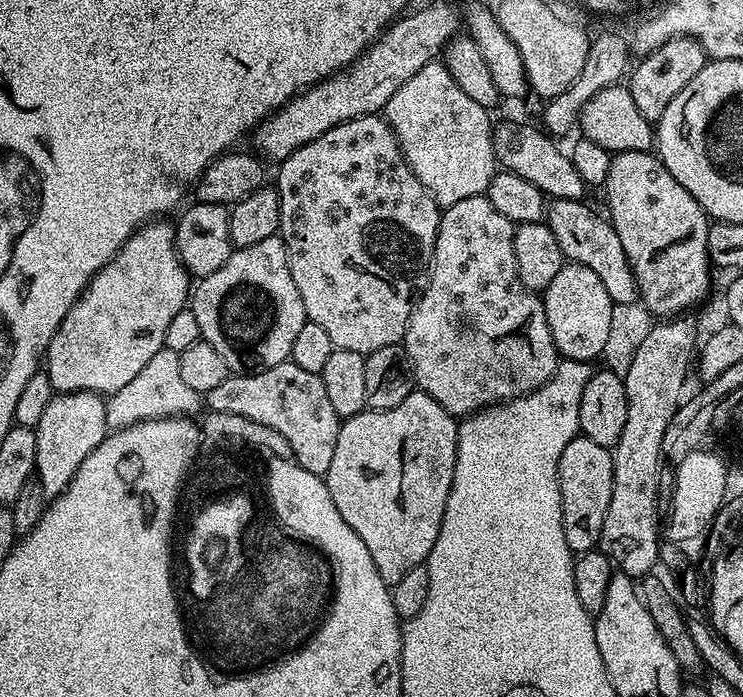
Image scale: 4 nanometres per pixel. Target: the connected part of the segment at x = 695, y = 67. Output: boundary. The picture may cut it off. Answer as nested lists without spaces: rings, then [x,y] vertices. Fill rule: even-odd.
[[[675,36],[658,50],[647,53],[641,60],[644,61],[636,69],[631,69],[626,86],[642,118],[653,122],[660,120],[662,114],[666,114],[666,106],[670,106],[670,102],[674,102],[674,98],[678,98],[678,94],[682,94],[682,90],[690,86],[692,79],[704,69],[706,63],[704,47],[690,36]]]

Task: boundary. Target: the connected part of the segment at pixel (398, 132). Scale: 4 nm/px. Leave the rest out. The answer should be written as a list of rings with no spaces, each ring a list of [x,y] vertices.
[[[438,60],[428,63],[413,78],[390,98],[384,111],[385,120],[395,130],[395,136],[400,142],[404,157],[440,207],[445,208],[463,198],[483,195],[489,182],[498,170],[498,161],[493,152],[492,130],[489,111],[479,106],[474,98],[469,98],[458,84],[445,65]]]

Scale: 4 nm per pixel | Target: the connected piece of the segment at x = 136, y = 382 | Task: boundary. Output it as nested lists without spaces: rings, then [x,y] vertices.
[[[163,347],[142,366],[141,372],[131,382],[126,382],[122,390],[111,393],[106,400],[106,422],[109,429],[134,426],[143,420],[161,420],[167,416],[195,417],[196,411],[202,408],[201,393],[191,388],[184,379],[178,363],[180,354]]]

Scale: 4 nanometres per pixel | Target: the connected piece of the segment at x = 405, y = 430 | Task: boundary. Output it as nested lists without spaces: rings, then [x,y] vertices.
[[[413,390],[398,406],[365,410],[347,417],[338,430],[338,442],[334,445],[334,458],[326,483],[338,514],[346,518],[350,530],[358,534],[366,545],[382,582],[396,584],[414,566],[424,564],[434,542],[438,542],[438,530],[446,510],[446,498],[450,498],[450,486],[454,482],[456,465],[457,417],[452,416],[430,394]]]

